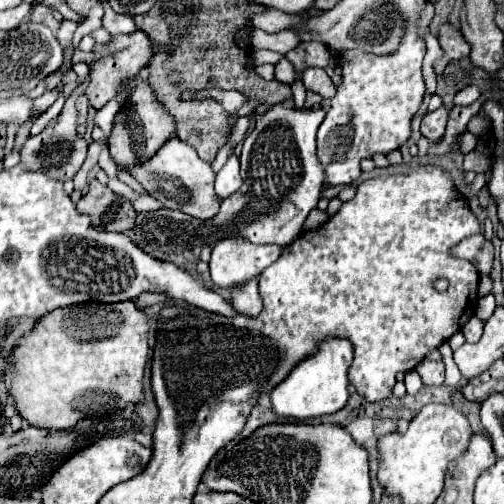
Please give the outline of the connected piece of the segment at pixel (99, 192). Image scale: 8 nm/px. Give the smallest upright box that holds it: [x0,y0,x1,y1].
[77,180,117,228]

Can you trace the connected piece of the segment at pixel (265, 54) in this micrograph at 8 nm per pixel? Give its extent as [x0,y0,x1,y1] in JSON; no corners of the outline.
[249,50,283,64]

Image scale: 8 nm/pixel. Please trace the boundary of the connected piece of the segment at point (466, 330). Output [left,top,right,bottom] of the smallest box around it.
[461,320,483,342]

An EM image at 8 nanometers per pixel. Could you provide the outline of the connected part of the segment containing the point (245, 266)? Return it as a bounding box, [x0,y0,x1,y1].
[211,240,281,288]

